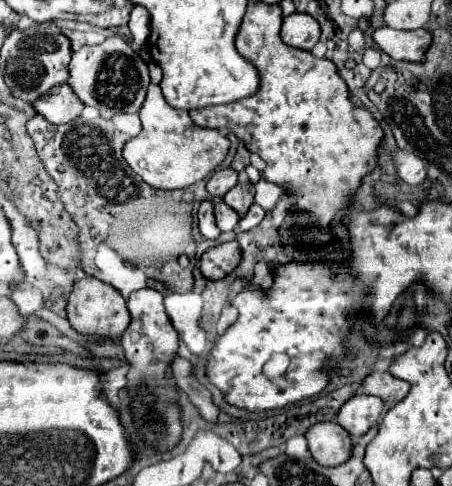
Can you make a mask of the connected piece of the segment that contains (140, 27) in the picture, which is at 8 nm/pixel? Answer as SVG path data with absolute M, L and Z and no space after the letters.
M134 6L132 12L130 12L130 22L128 22L128 28L134 36L134 44L136 46L142 46L150 34L150 18L148 18L148 12L144 6Z

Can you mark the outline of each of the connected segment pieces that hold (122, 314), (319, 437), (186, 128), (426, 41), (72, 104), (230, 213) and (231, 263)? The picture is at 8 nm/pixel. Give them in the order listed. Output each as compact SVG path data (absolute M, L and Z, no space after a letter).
M82 278L74 284L74 290L70 292L66 302L66 312L68 312L68 320L72 328L88 336L102 336L102 338L120 336L130 322L126 300L122 298L122 294L114 286L98 278Z
M320 422L306 432L312 458L326 468L340 466L352 456L352 440L338 422Z
M150 84L138 116L142 120L142 132L124 144L122 156L128 166L152 188L188 188L214 172L228 154L230 140L226 136L222 136L218 130L198 128L188 112L170 108L168 102L164 102L160 86L156 84Z
M380 26L372 32L372 40L376 46L392 56L394 60L408 60L408 62L422 62L424 54L432 42L428 30L396 30L390 26Z
M68 84L54 86L44 98L36 100L32 106L52 124L72 122L84 110L84 104L80 102L80 98L76 98L76 92Z
M224 202L216 204L216 224L218 224L218 228L222 232L234 230L234 226L238 224L238 220L240 220L240 216L230 206L226 206Z
M236 240L208 248L200 258L200 272L206 280L216 282L228 276L240 264L240 246Z

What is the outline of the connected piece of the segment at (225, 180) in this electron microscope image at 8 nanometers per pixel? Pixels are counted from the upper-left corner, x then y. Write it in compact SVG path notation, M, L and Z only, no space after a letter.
M226 168L226 170L216 170L214 176L208 180L206 184L206 190L212 198L220 198L224 196L230 188L234 188L238 182L238 174L232 170L232 168Z

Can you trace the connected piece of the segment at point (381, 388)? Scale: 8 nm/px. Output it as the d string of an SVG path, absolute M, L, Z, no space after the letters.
M372 372L364 378L362 386L364 386L364 394L382 398L386 408L396 406L402 398L406 398L406 394L410 390L408 382L394 378L390 372Z

